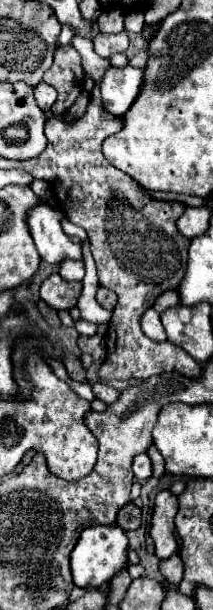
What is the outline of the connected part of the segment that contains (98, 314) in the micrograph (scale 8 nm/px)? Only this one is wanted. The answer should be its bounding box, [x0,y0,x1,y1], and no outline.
[76,242,111,324]

